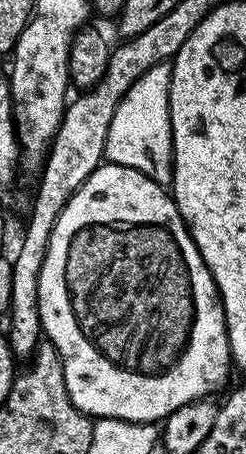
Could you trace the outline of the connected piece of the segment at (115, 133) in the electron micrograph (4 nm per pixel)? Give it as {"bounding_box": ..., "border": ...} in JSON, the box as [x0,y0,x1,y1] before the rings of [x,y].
{"bounding_box":[106,64,173,186],"border":[[[158,64],[153,66],[153,70],[149,70],[149,74],[141,74],[141,78],[137,78],[137,82],[133,82],[133,86],[129,90],[129,94],[125,94],[125,98],[121,102],[121,106],[117,106],[117,114],[113,114],[113,122],[109,126],[109,138],[107,139],[106,159],[112,164],[120,164],[121,166],[129,166],[133,170],[137,170],[141,174],[145,174],[149,178],[153,178],[158,184],[164,186],[170,185],[173,175],[173,153],[171,150],[171,64]]]}

